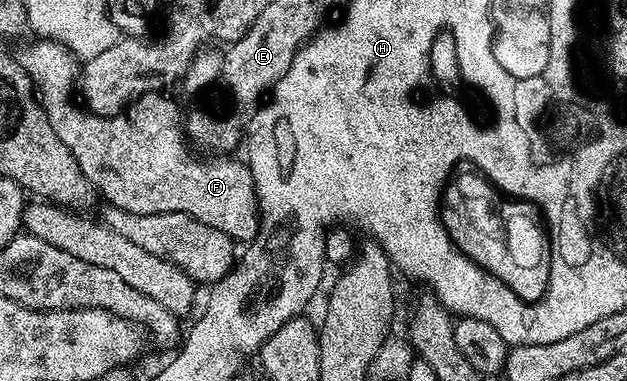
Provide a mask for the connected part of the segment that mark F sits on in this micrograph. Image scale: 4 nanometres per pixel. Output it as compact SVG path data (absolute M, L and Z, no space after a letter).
M37 38L34 39L34 42L24 46L19 52L17 51L16 58L32 79L35 94L38 96L41 106L44 107L46 117L49 118L50 125L54 127L54 131L57 133L59 140L73 154L74 160L78 163L78 168L85 174L85 177L92 183L96 191L103 198L104 195L108 198L107 202L111 206L117 207L118 209L126 209L126 213L134 213L135 215L145 215L146 213L186 213L187 215L193 215L200 223L205 223L214 229L218 229L222 233L226 233L233 241L240 241L240 239L244 239L243 241L251 241L255 239L257 233L260 231L260 202L256 196L256 186L254 185L252 170L248 168L247 162L240 160L239 163L238 160L232 159L236 157L204 157L208 159L199 159L195 155L197 152L193 150L189 140L186 138L186 132L182 126L182 111L180 115L180 107L174 100L167 99L164 93L160 91L147 91L146 94L140 95L134 102L128 104L126 110L121 114L115 115L114 117L93 115L91 111L82 109L81 104L74 98L74 88L78 83L78 60L61 43L54 43L51 39Z

